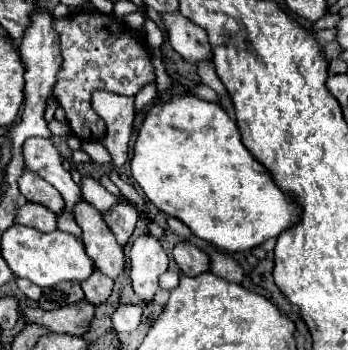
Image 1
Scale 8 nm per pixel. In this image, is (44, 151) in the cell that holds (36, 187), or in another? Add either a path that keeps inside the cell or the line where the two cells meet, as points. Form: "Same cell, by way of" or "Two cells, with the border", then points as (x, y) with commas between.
Two cells, with the border (25, 169), (31, 170), (58, 190), (64, 199), (65, 211)

